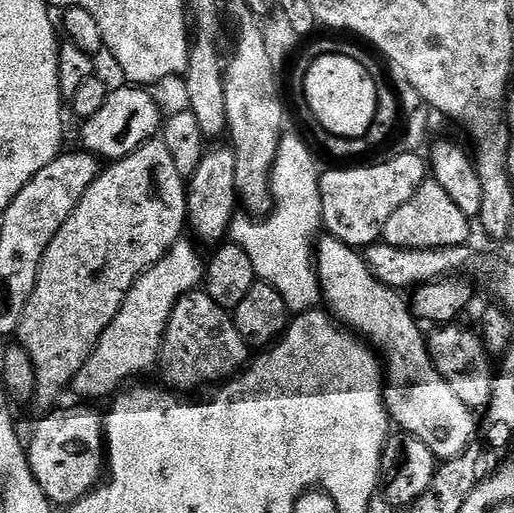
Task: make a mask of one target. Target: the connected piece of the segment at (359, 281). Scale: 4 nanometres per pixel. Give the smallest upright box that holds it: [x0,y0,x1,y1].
[316,235,479,462]

